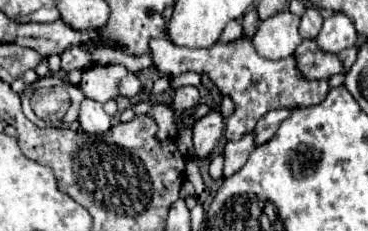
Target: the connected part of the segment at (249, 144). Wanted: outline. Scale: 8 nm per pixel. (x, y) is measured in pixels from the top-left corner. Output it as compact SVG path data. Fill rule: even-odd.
M245 133L245 137L241 137L239 141L229 141L225 145L225 169L223 169L223 177L233 175L235 171L239 171L245 161L249 159L251 151L255 149L253 145L253 133Z

